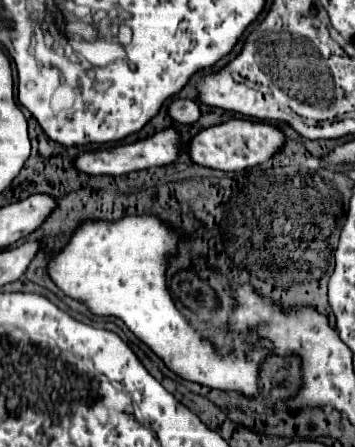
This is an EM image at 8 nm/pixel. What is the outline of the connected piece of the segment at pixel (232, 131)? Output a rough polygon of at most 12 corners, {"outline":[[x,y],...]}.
{"outline":[[232,118],[198,132],[194,164],[236,172],[282,148],[278,128]]}

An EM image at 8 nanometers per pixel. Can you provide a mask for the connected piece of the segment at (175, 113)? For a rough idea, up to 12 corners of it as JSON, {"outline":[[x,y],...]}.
{"outline":[[176,98],[168,106],[168,116],[180,124],[200,118],[194,100]]}

